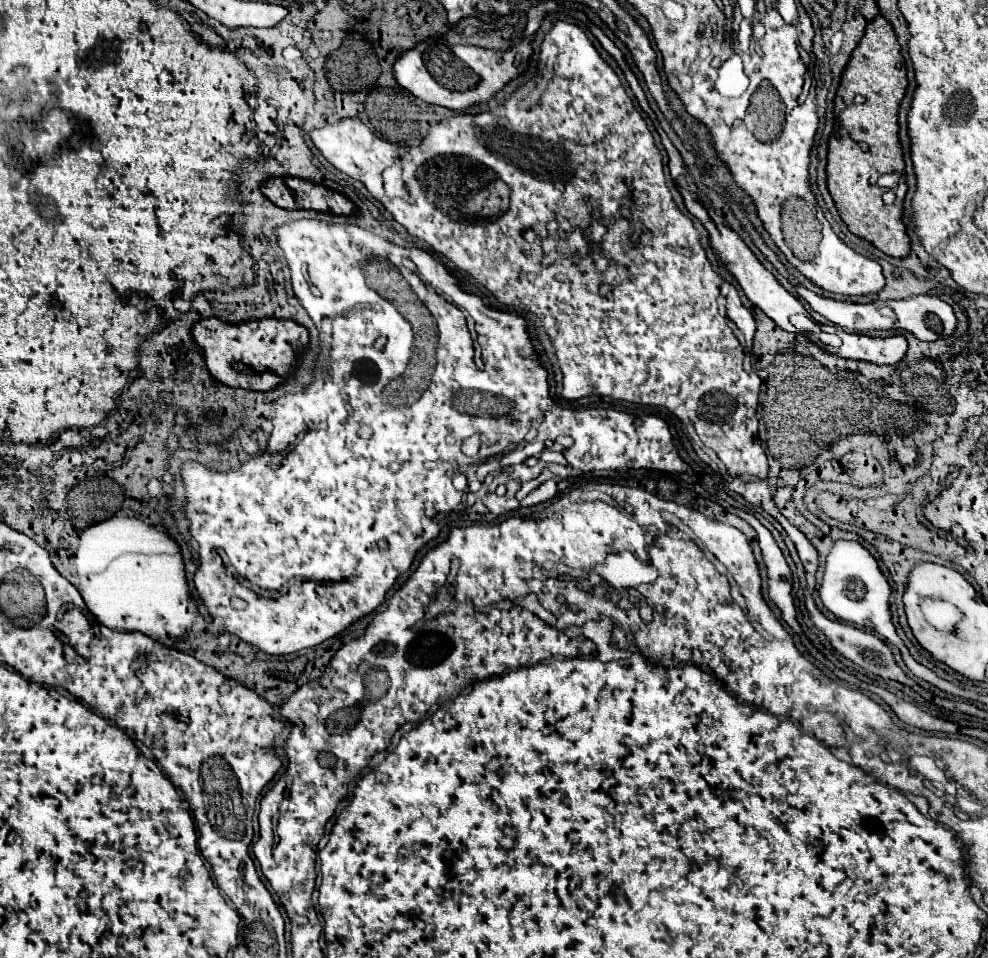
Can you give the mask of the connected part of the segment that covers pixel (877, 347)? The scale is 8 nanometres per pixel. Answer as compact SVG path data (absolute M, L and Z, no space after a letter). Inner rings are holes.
M838 329L836 335L842 339L842 345L830 347L832 355L854 361L866 361L874 365L896 365L904 359L908 349L908 343L902 335L880 339L860 333L846 333L842 329Z

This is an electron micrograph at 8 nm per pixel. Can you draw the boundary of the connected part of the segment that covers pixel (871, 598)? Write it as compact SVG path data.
M836 541L832 551L826 557L826 571L824 571L824 579L822 579L822 587L820 587L820 599L826 605L828 611L832 611L838 619L848 621L848 623L856 623L860 627L870 629L872 633L876 633L880 639L896 645L902 653L902 659L906 663L906 667L920 679L932 683L934 687L962 697L964 691L944 679L940 679L936 673L932 673L928 667L924 667L922 663L918 663L916 659L912 659L912 655L908 653L906 645L902 643L902 639L896 635L896 629L892 625L892 615L890 615L890 585L886 581L886 577L882 575L876 559L872 557L872 553L862 547L856 541Z

